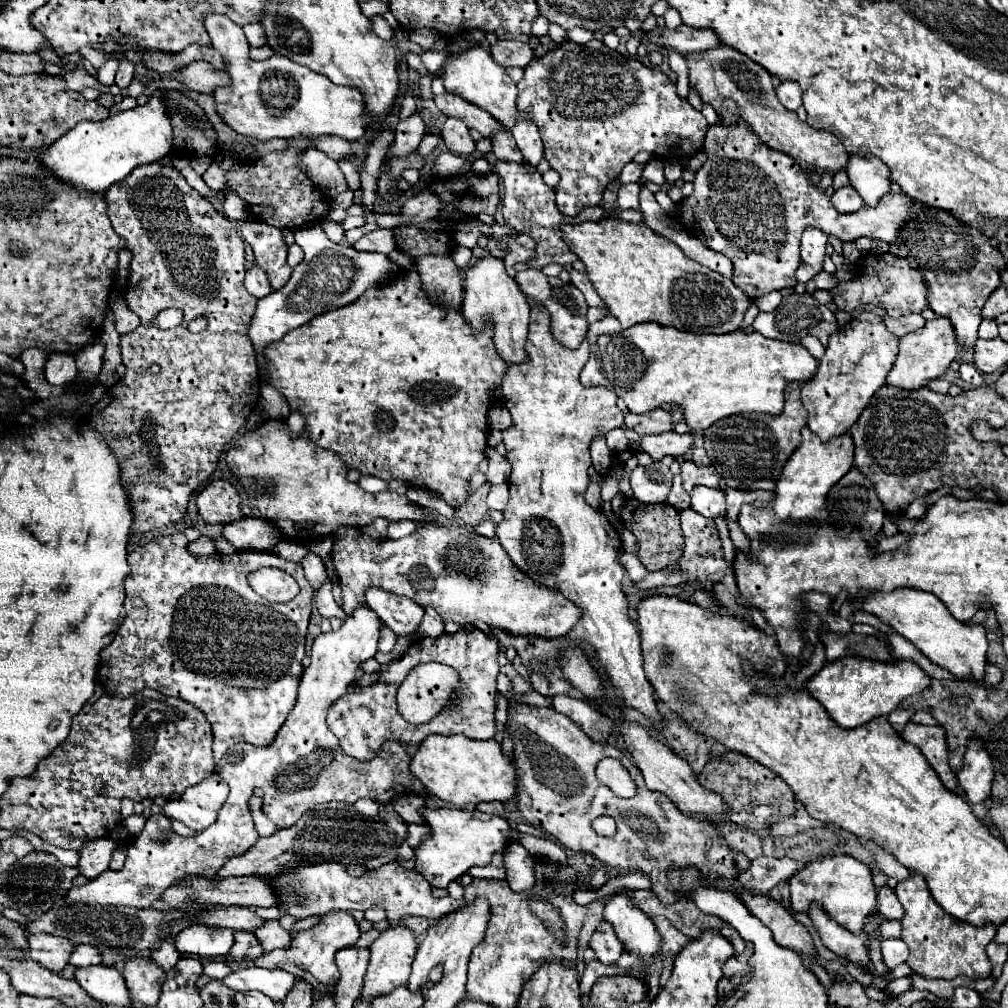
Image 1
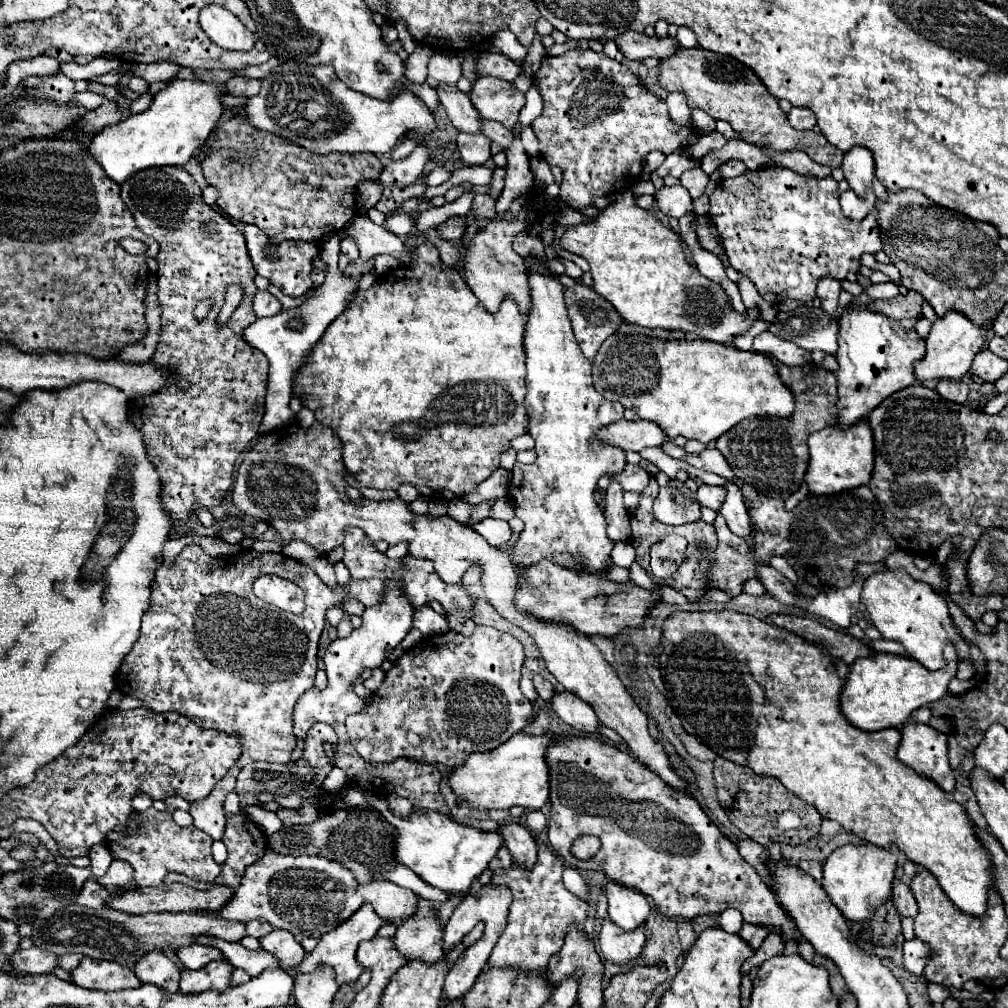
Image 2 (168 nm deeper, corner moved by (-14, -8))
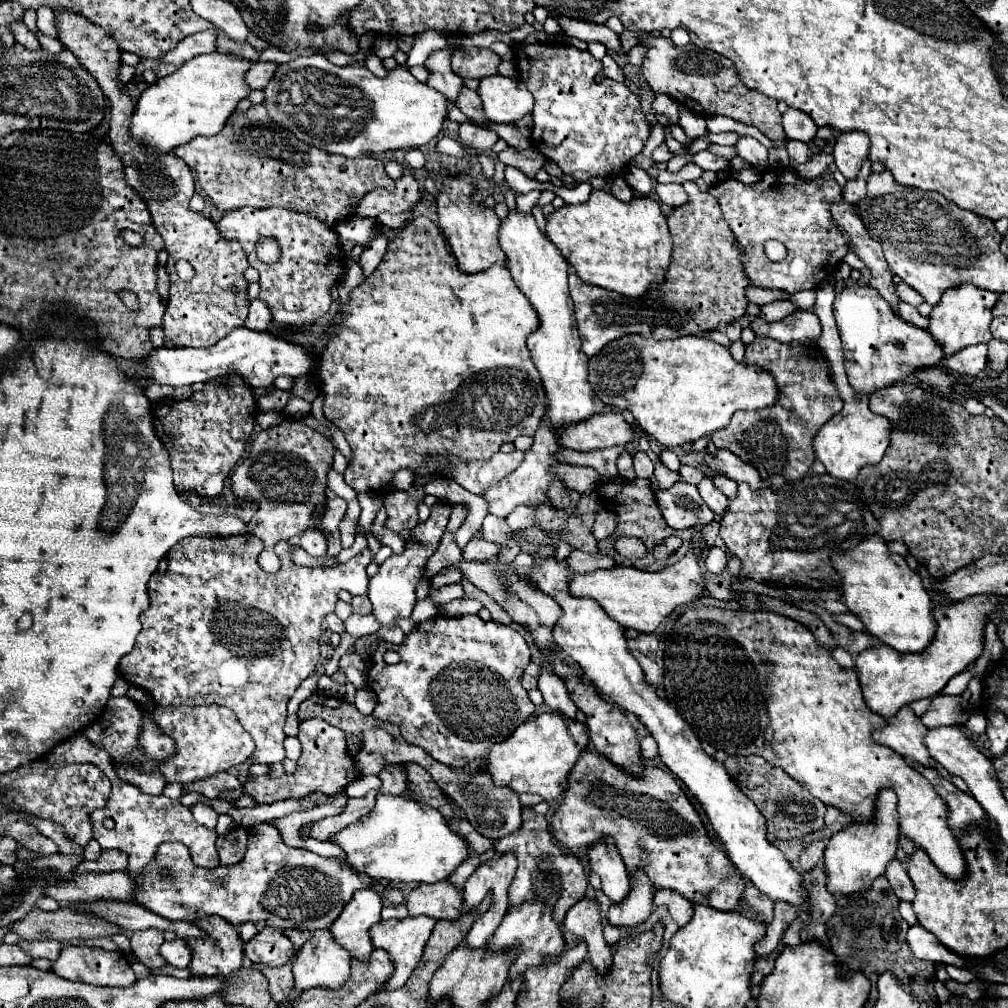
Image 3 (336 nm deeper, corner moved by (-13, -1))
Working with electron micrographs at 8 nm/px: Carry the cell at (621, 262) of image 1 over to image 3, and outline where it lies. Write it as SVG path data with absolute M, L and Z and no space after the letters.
M593 189L585 203L563 205L545 219L547 237L559 247L573 271L585 283L627 297L643 297L651 285L665 279L673 243L667 221L653 199L635 197L623 203L607 191Z

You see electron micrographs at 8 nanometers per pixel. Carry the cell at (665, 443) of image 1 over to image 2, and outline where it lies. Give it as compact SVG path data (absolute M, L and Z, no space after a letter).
M704 448L700 454L686 454L684 458L690 466L698 468L698 470L706 470L706 472L714 472L720 474L724 478L736 480L734 472L728 468L728 462L724 460L724 456L720 452L716 452L716 448Z

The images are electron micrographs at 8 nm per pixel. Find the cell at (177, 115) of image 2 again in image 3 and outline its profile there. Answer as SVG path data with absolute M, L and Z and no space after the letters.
M219 51L193 57L175 73L157 79L141 93L131 117L131 135L143 145L151 145L157 153L169 153L197 135L217 135L237 103L251 93L251 87L245 83L249 67L251 63L247 59Z

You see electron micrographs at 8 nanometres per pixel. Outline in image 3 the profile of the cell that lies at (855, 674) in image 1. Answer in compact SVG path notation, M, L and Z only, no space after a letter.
M991 593L973 595L951 605L937 605L933 609L937 623L935 637L931 641L931 647L923 649L923 653L899 653L887 645L861 651L855 661L855 669L867 707L881 717L893 717L903 705L909 705L917 699L935 697L953 675L965 671L981 657L985 625L991 621L991 615L997 615L999 611L1001 595Z

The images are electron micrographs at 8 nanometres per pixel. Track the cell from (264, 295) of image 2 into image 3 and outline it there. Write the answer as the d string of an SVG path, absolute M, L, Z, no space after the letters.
M255 299L249 307L249 317L245 321L247 329L255 329L255 331L267 331L271 325L271 311L267 311L267 305L259 299Z

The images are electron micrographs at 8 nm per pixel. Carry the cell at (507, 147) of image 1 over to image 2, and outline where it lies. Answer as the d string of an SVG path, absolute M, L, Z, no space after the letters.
M484 122L482 130L484 130L484 136L488 136L494 142L498 142L504 150L514 142L514 134L508 128L504 128L504 126L496 124L496 122Z

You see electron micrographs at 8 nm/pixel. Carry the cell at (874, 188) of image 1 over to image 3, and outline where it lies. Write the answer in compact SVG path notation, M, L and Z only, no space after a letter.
M863 131L841 133L835 139L833 157L837 169L845 175L845 179L855 179L861 169L861 161L867 157L869 137Z

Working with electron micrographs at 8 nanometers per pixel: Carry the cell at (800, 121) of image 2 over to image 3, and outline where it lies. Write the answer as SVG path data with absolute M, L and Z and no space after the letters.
M787 109L783 113L783 129L787 133L787 139L795 139L803 143L813 141L817 133L817 125L813 123L813 119L799 109Z

